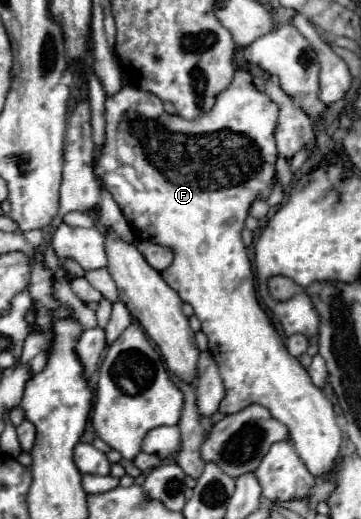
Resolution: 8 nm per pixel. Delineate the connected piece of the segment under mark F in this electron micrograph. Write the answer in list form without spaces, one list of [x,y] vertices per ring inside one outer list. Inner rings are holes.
[[[237,69],[233,75],[231,89],[225,89],[215,99],[211,113],[207,117],[197,117],[195,121],[183,121],[179,115],[169,115],[163,109],[163,101],[153,93],[147,93],[133,85],[123,85],[115,95],[105,99],[105,123],[107,141],[93,161],[95,177],[103,181],[103,187],[113,195],[115,203],[121,207],[133,233],[145,237],[145,241],[163,245],[173,251],[173,263],[161,271],[165,283],[177,291],[183,303],[189,303],[201,321],[203,333],[209,337],[209,351],[213,353],[221,377],[225,381],[225,399],[221,401],[221,413],[237,413],[239,409],[259,403],[271,411],[271,415],[287,425],[289,437],[307,465],[307,469],[323,481],[329,481],[337,467],[339,449],[343,443],[343,431],[335,421],[335,411],[331,401],[323,395],[319,387],[311,383],[307,371],[299,361],[289,355],[283,339],[271,325],[267,313],[259,307],[255,299],[251,261],[247,249],[241,241],[243,221],[247,209],[257,195],[269,197],[269,187],[275,175],[275,121],[279,115],[279,105],[273,103],[265,93],[259,93],[253,85],[253,77],[245,69]],[[117,137],[125,137],[125,145],[133,149],[131,173],[119,171],[123,167],[117,155]]]

